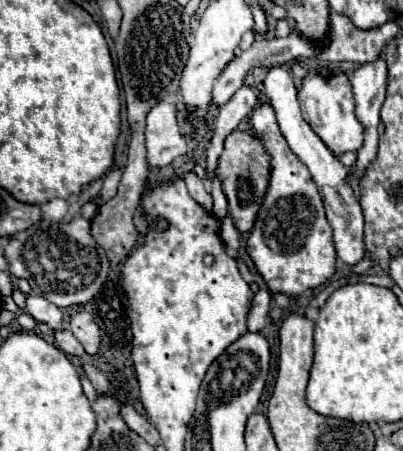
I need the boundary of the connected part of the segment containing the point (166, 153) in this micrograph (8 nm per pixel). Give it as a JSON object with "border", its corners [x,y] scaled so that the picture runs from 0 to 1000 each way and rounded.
{"border":[[[402,222],[372,248],[362,266],[362,328],[367,359],[377,368],[412,368],[442,346],[467,341],[467,319],[447,293],[437,235]]]}

